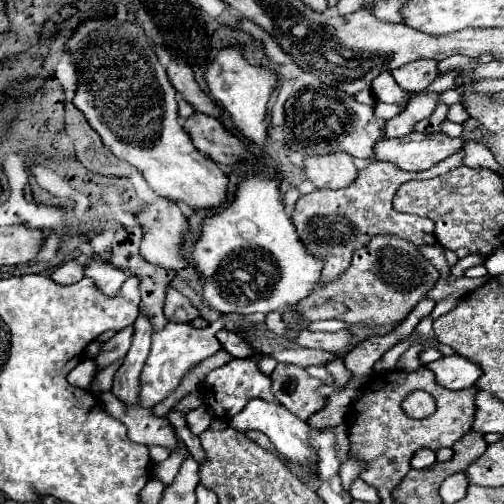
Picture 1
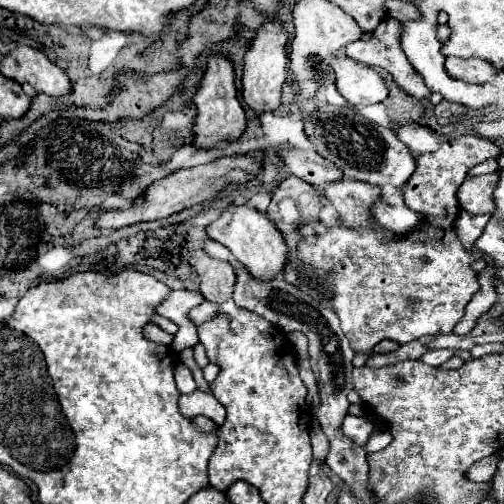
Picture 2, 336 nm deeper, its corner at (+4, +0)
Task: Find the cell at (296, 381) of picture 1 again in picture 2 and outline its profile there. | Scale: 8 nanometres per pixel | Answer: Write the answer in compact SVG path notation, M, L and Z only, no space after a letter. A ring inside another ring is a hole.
M468 135L444 141L438 151L416 157L416 171L412 173L412 179L408 179L408 185L404 183L402 187L406 207L418 211L424 217L416 229L400 237L390 237L380 229L354 229L340 221L334 225L324 225L324 231L316 233L314 241L300 239L288 249L288 263L282 271L284 281L300 287L300 291L306 295L312 295L322 307L336 311L342 331L348 337L354 353L372 353L374 345L384 339L408 343L438 331L452 333L454 325L462 319L468 301L480 289L476 273L470 269L470 263L476 261L476 257L464 251L454 231L454 221L458 217L456 189L474 165L498 155L500 149L492 141Z

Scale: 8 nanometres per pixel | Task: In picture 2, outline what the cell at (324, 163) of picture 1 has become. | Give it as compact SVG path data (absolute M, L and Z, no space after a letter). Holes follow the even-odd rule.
M340 179L338 183L328 183L324 195L340 213L340 219L348 227L378 227L368 217L370 205L380 197L380 189L370 183Z

